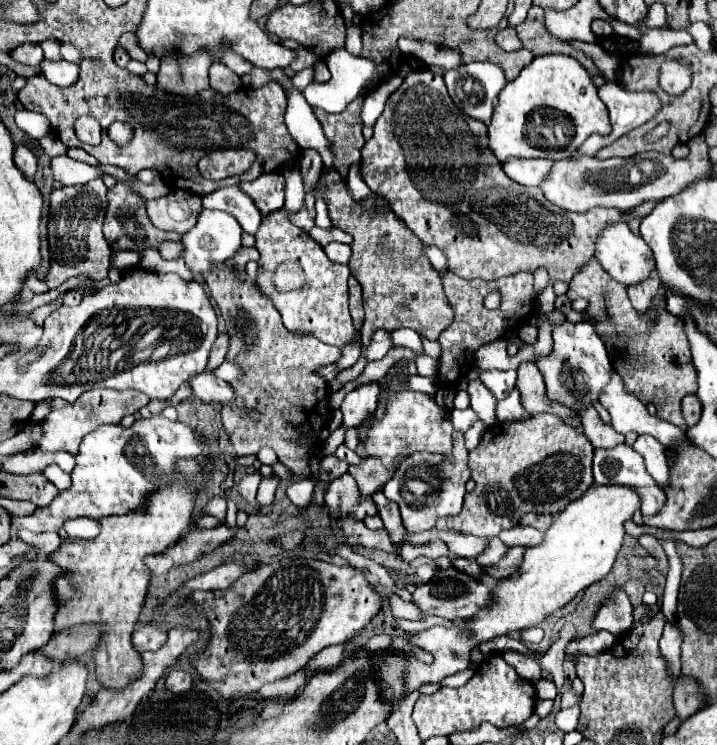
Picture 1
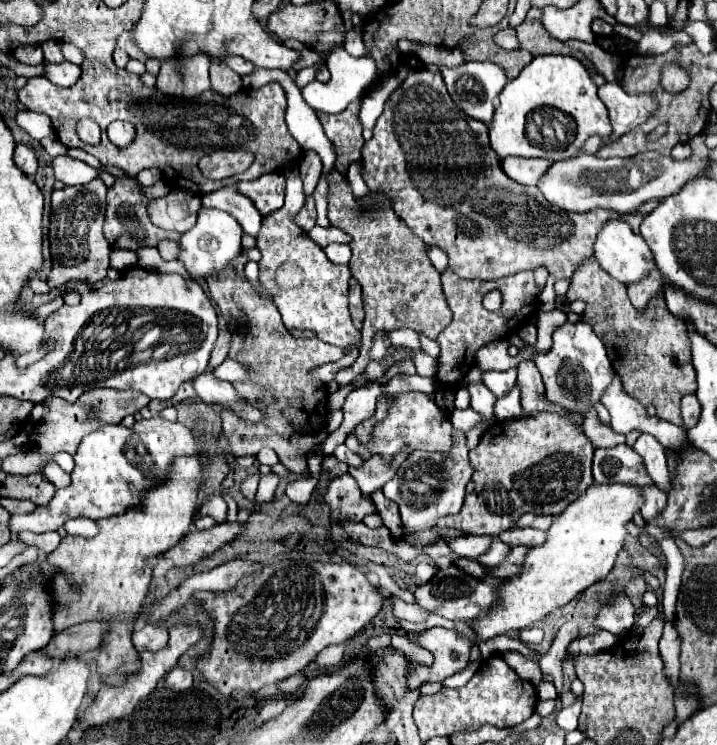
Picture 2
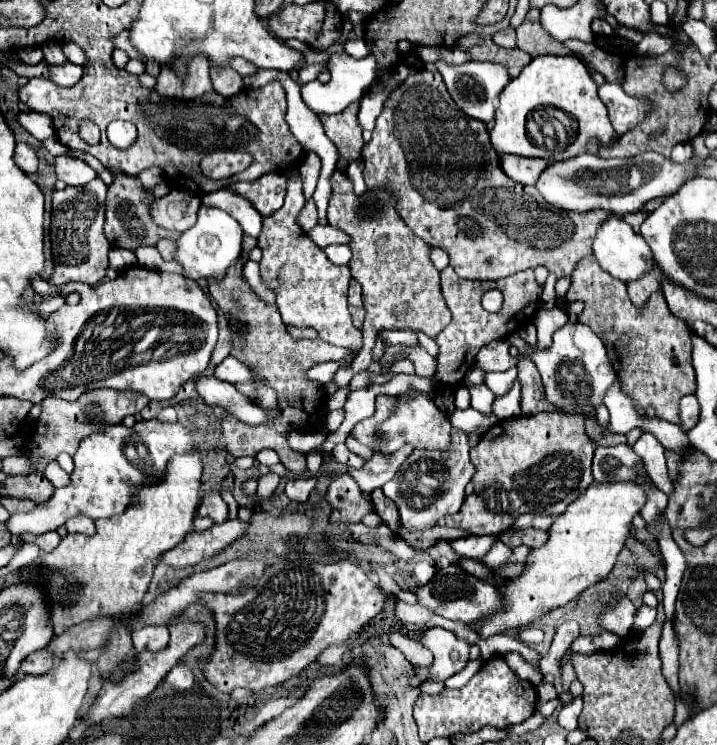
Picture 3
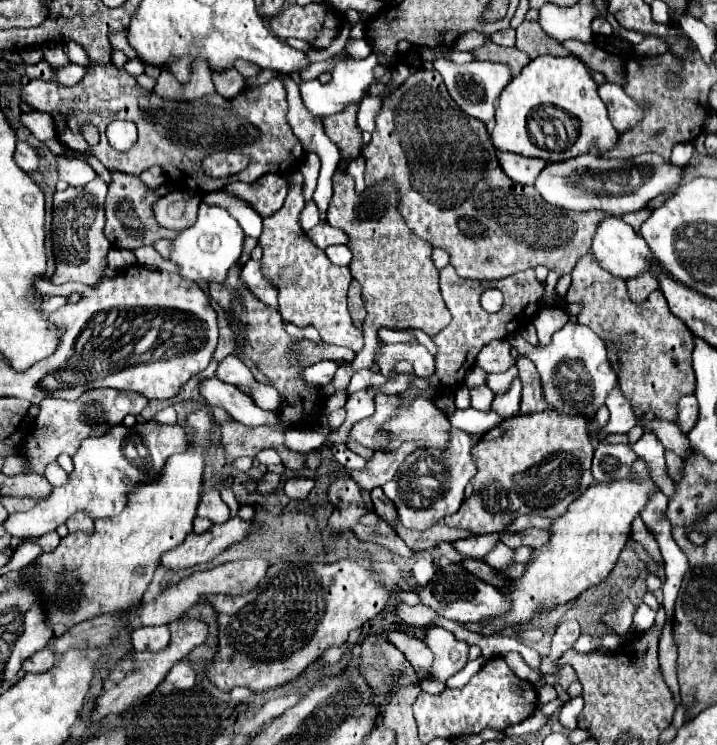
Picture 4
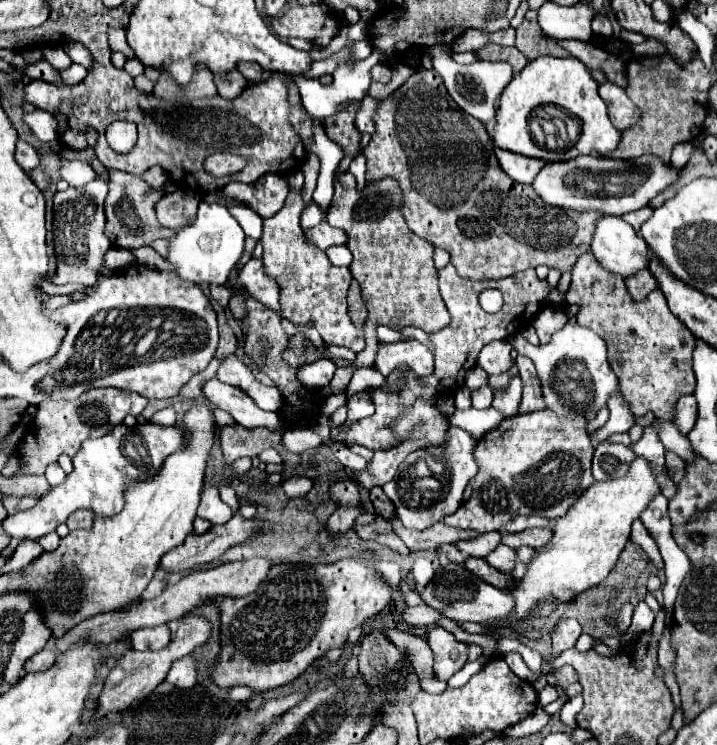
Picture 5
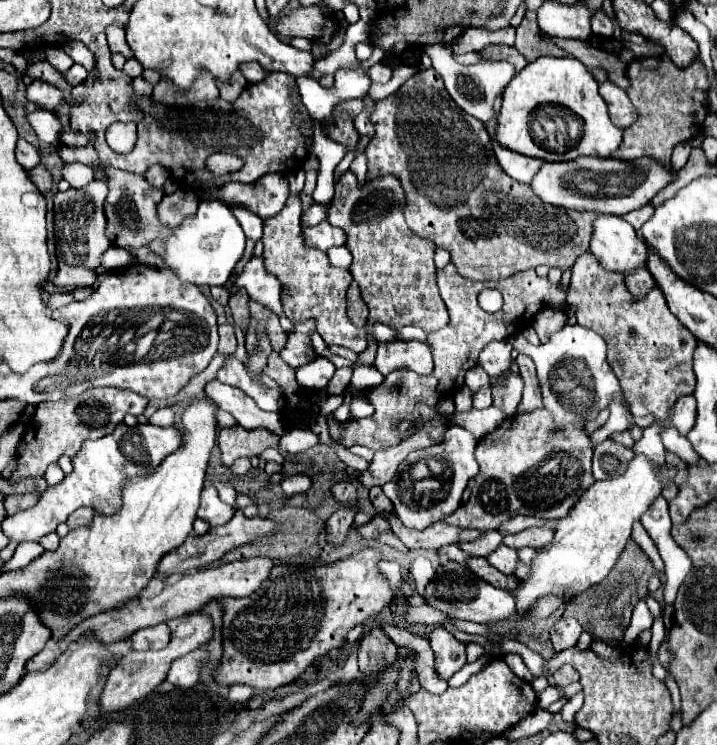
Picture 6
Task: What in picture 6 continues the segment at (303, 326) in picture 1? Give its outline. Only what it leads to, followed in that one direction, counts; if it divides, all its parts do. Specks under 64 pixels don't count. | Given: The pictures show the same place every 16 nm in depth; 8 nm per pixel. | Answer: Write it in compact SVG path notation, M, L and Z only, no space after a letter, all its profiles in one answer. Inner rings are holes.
M290 196L280 214L264 220L264 262L268 272L278 276L288 298L282 302L284 314L292 322L314 318L318 322L316 330L328 346L338 344L354 352L364 352L368 348L368 336L364 328L356 328L346 316L346 290L352 282L348 270L336 270L328 264L326 252L306 248L300 238L300 198Z

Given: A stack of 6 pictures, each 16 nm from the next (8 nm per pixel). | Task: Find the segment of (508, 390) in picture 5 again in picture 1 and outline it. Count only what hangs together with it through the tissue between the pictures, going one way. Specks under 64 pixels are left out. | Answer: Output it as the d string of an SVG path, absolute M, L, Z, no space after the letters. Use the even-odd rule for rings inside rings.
M514 388L506 398L498 400L496 404L496 418L500 422L508 422L508 420L522 420L526 418L526 412L520 404L520 392Z

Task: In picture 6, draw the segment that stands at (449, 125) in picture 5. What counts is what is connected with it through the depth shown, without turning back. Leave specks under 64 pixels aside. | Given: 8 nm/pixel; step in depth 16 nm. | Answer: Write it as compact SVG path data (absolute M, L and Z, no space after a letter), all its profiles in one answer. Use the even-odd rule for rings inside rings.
M434 68L414 74L398 92L382 100L376 100L370 112L370 122L374 124L376 134L366 146L368 154L366 178L376 178L384 174L400 178L406 192L404 216L408 228L414 234L432 240L438 248L448 250L452 262L456 264L462 276L480 282L504 280L514 276L516 272L530 270L540 264L568 270L572 268L580 254L588 252L592 220L598 214L564 210L550 204L544 206L544 202L532 194L528 184L512 180L496 162L486 126L480 120L472 118L470 114L462 112L460 106L456 106L456 102L446 92L440 74ZM490 194L492 208L484 204L486 196Z

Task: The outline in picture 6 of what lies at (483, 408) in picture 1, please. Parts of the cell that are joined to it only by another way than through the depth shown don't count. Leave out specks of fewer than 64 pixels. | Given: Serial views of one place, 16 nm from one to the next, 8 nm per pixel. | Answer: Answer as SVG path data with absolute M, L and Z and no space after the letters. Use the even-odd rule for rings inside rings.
M489 385L481 388L474 394L474 406L476 406L478 410L492 406L492 393Z

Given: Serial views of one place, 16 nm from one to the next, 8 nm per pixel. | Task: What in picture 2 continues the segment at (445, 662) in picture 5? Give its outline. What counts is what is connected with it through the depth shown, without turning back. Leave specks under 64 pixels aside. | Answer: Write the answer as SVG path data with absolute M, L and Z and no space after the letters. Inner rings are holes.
M430 628L420 632L414 640L434 654L434 662L432 666L410 664L412 668L412 676L408 680L410 688L418 688L424 682L442 682L448 676L464 670L470 660L468 656L472 642L460 638L454 630Z

